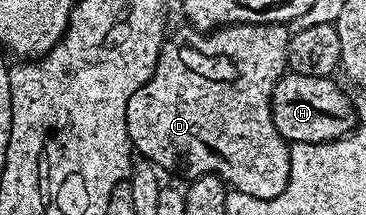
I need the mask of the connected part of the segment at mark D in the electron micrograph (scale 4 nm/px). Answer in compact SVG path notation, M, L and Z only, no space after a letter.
M234 23L221 25L209 31L197 29L191 25L183 26L178 28L173 35L171 32L165 38L158 57L158 65L154 69L150 81L146 81L146 85L142 85L142 89L138 89L138 93L134 93L134 97L130 97L130 101L126 105L128 141L132 144L135 154L147 159L161 172L177 171L180 175L188 175L187 177L217 175L218 178L224 180L231 190L241 191L243 195L248 195L251 199L273 199L278 197L278 193L282 193L286 189L288 174L292 168L290 144L288 140L280 136L278 129L274 129L274 117L272 116L274 85L286 73L288 66L288 40L290 34L287 26L282 23Z

